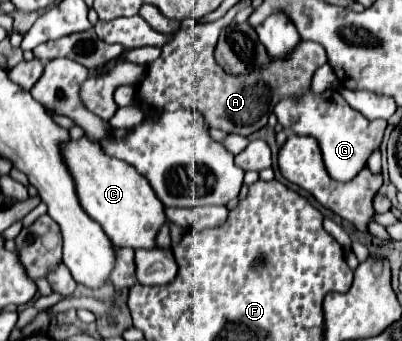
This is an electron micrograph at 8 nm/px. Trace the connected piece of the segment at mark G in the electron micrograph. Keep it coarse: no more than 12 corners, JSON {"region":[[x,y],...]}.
{"region":[[334,89],[286,97],[284,129],[318,141],[326,171],[350,181],[380,147],[368,121]]}

